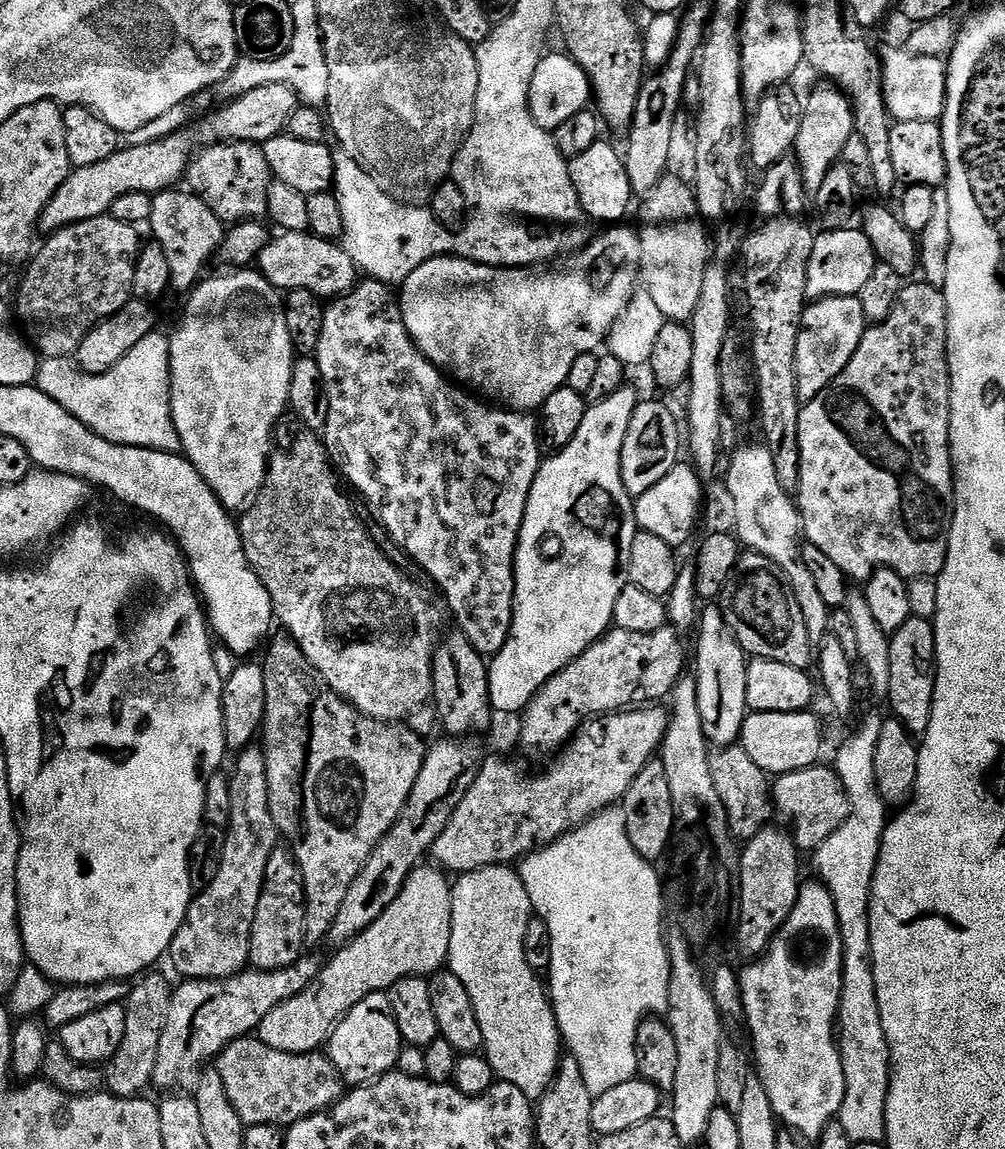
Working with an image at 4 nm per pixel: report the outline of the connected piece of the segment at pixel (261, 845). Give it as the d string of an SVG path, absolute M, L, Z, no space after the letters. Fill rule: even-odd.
M259 747L244 749L235 757L236 765L230 768L230 822L224 833L222 846L222 866L218 866L218 875L214 882L206 886L206 890L195 893L192 904L186 910L186 918L182 926L178 926L178 934L174 934L172 944L166 956L176 967L176 972L184 980L218 980L222 981L249 967L250 930L254 926L254 913L258 911L258 898L262 894L266 862L270 854L278 847L276 823L270 814L270 794L266 782L266 758Z

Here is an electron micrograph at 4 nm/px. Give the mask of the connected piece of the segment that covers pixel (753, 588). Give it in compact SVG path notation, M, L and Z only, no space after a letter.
M749 551L740 555L726 586L720 591L718 607L749 657L786 662L786 666L802 669L813 663L814 645L808 639L802 610L798 610L798 598L794 598L780 567L770 562L770 558Z

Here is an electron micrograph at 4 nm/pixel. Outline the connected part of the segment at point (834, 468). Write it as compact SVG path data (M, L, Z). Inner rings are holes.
M923 282L905 283L898 294L898 302L894 302L894 310L880 324L871 325L865 331L862 342L858 342L858 350L854 350L854 358L822 390L801 407L798 418L798 450L800 451L800 473L798 486L794 493L794 503L800 509L800 526L802 536L807 543L818 546L838 570L842 570L849 581L866 582L877 568L894 570L905 580L917 580L919 576L935 578L939 576L946 562L948 553L948 535L952 529L952 510L956 507L956 485L952 474L952 443L950 442L950 389L952 379L948 373L948 311L941 289Z

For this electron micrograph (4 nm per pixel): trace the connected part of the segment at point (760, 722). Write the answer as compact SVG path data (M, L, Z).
M805 710L803 712L752 712L744 720L744 725L742 726L742 734L738 741L739 747L746 750L746 754L750 754L750 758L754 758L754 762L758 762L758 766L763 772L771 774L773 777L781 776L787 772L793 772L794 770L802 770L803 768L813 767L817 763L816 760L820 756L820 720L815 716L815 711Z

